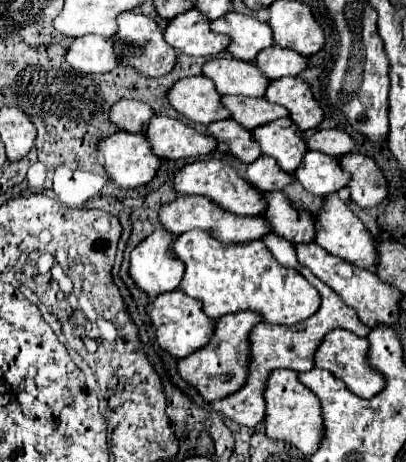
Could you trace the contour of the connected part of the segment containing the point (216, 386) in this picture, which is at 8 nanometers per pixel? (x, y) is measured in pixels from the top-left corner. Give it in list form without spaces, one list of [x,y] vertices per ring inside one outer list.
[[[253,310],[221,316],[217,320],[217,330],[211,342],[205,348],[179,360],[177,370],[181,378],[193,384],[207,402],[215,402],[227,398],[229,394],[235,394],[241,388],[241,384],[245,384],[245,378],[249,374],[249,334],[253,326],[259,324],[261,320],[263,320],[261,314]]]

